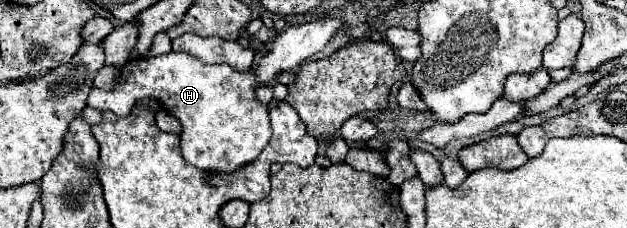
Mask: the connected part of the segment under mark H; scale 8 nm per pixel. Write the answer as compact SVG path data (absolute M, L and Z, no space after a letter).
M340 18L288 26L272 40L266 56L246 72L232 70L228 64L204 64L186 52L168 52L148 60L128 62L122 68L116 88L108 92L94 88L88 96L88 106L96 110L110 110L116 116L128 116L134 102L142 98L156 98L160 108L182 124L182 156L200 170L230 174L236 168L254 162L272 136L268 104L262 104L256 98L256 88L268 84L280 72L300 68L310 56L324 50L338 30L342 30Z

